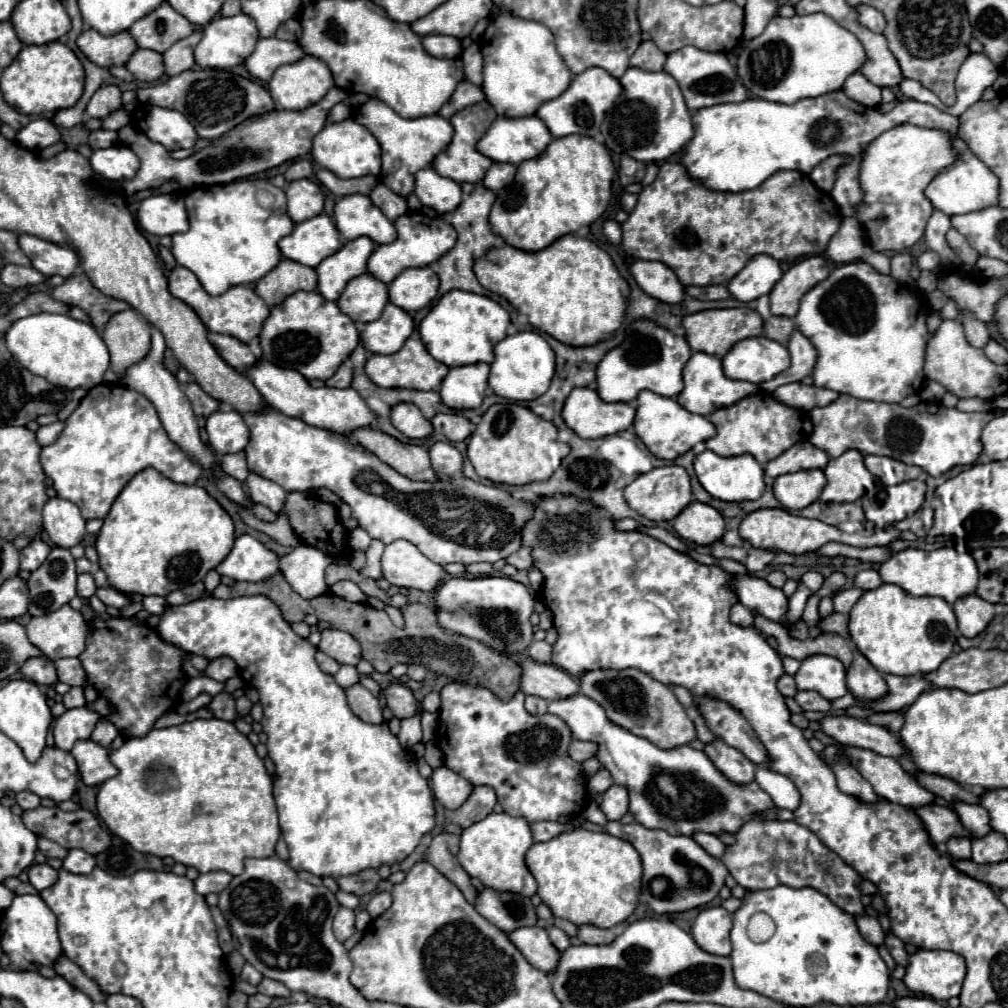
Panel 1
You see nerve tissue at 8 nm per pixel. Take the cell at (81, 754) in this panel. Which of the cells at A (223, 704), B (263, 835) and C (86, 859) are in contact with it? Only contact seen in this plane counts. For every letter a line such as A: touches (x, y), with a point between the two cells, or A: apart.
A: apart
B: touches (112, 765)
C: apart

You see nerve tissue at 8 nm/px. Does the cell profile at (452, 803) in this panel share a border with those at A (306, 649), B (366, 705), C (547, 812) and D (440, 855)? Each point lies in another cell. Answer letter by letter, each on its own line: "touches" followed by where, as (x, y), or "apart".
A: touches (432, 792)
B: apart
C: touches (459, 775)
D: apart

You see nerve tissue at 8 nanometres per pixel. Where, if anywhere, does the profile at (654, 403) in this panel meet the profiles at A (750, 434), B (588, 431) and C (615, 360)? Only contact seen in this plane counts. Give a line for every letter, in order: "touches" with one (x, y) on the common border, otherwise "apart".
A: touches (714, 427)
B: touches (634, 415)
C: touches (654, 393)

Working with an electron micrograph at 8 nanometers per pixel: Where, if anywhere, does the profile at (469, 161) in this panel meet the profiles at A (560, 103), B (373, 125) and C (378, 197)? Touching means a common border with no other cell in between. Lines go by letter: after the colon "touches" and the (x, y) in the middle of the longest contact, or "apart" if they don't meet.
A: apart
B: touches (448, 144)
C: apart

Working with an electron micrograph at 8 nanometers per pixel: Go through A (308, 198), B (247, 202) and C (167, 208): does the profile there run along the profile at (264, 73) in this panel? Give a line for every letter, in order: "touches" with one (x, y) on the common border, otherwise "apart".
A: apart
B: apart
C: apart

